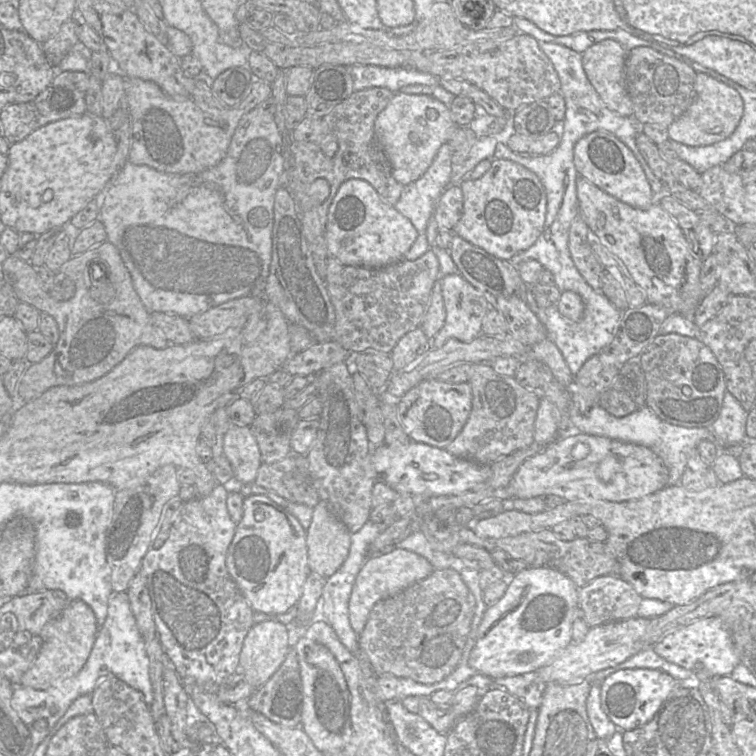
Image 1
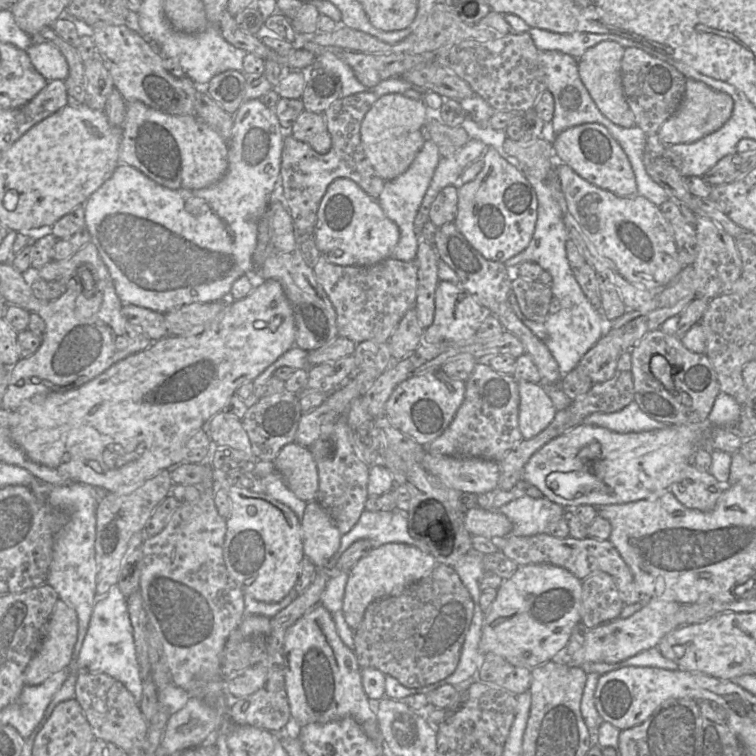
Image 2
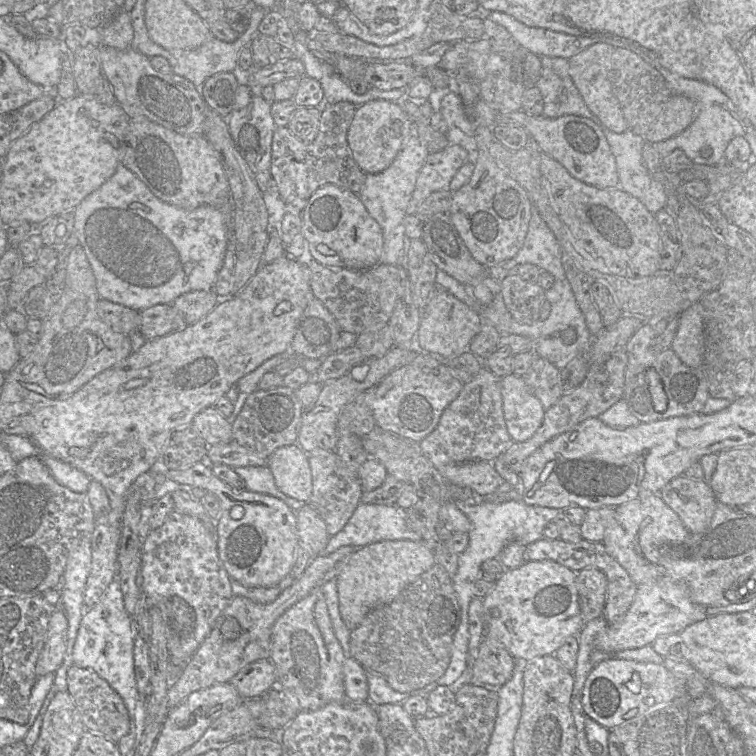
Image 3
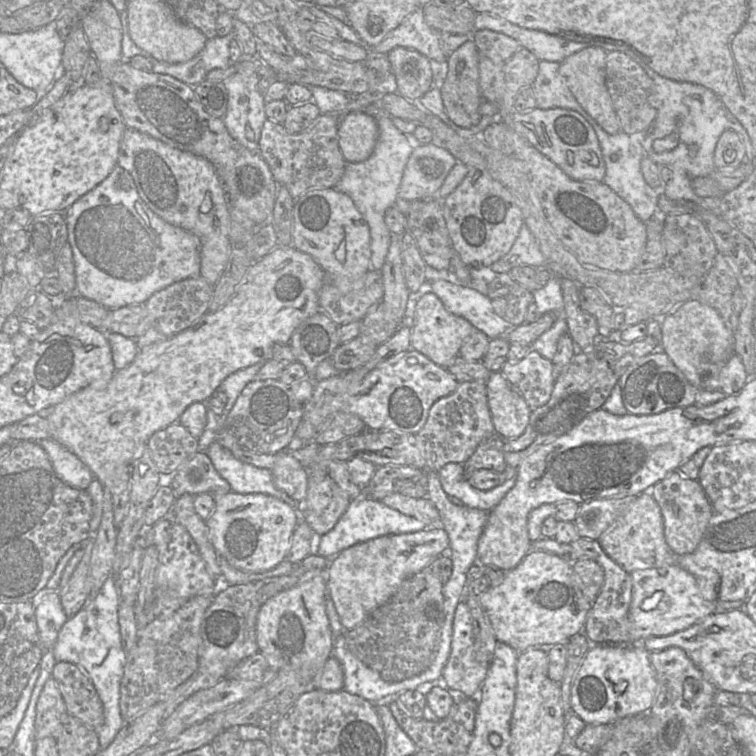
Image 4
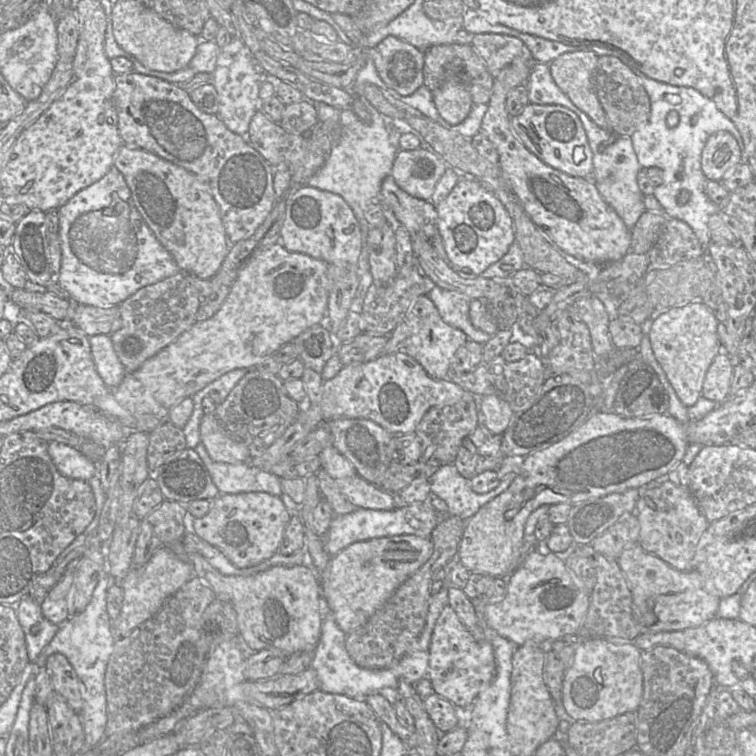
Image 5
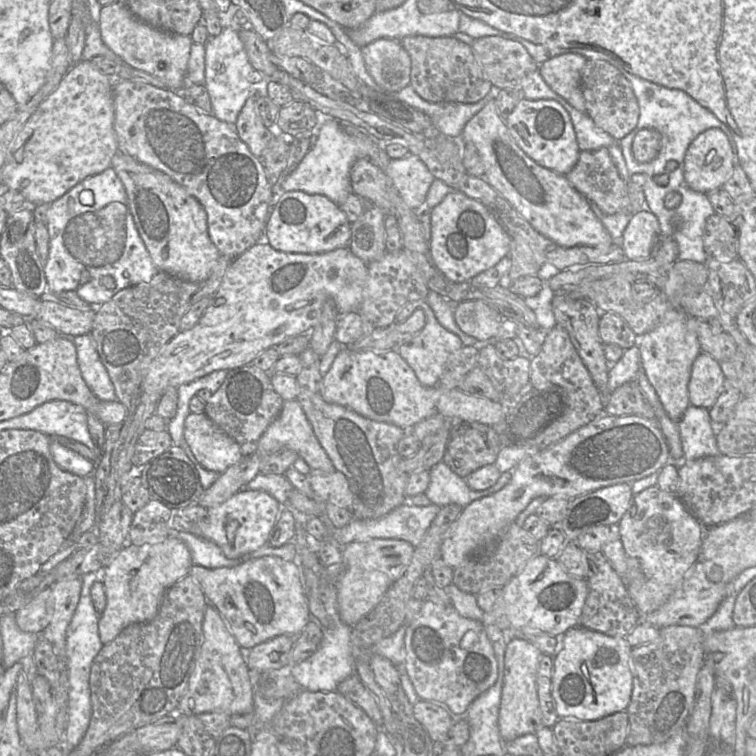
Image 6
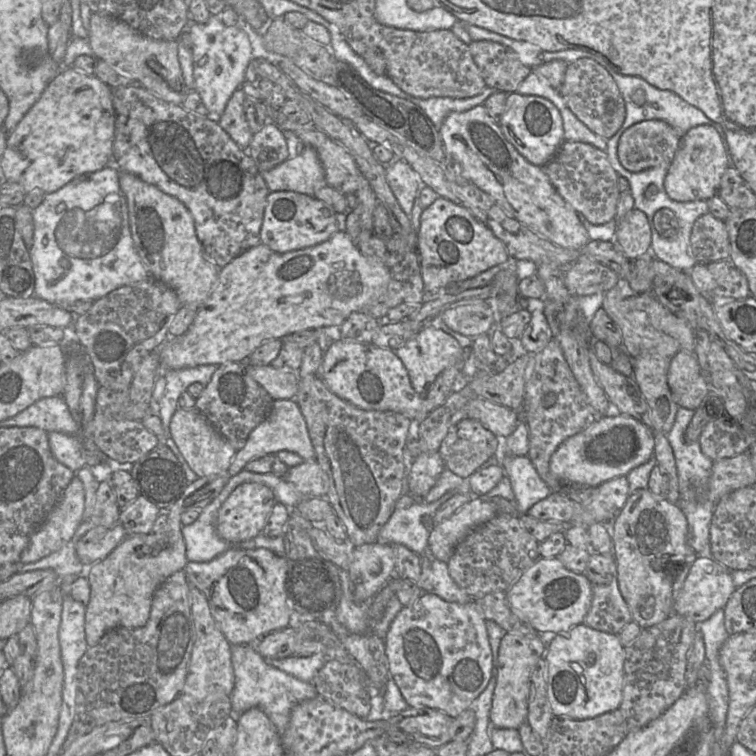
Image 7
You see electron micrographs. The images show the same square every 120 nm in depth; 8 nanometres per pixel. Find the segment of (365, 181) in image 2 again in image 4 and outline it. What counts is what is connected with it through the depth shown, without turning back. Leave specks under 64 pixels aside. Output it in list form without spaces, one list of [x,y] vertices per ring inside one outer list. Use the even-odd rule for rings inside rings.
[[[350,112],[321,114],[304,131],[291,134],[282,124],[267,119],[259,141],[259,153],[268,164],[278,185],[285,186],[298,199],[314,189],[335,188],[347,164],[338,144],[338,128]]]

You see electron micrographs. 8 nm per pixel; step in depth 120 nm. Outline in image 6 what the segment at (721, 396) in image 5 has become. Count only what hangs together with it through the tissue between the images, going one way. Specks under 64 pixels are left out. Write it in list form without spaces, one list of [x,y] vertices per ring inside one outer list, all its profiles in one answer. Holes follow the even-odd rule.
[[[701,352],[694,360],[688,384],[690,405],[709,409],[717,400],[725,376],[720,362]]]

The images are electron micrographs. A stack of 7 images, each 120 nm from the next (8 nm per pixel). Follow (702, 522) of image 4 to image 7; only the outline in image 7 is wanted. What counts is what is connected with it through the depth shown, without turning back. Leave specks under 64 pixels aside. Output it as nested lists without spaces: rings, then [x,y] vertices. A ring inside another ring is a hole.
[[[640,489],[631,493],[623,508],[616,515],[612,523],[608,524],[611,530],[611,538],[612,538],[612,556],[615,560],[617,567],[617,581],[619,590],[621,595],[623,596],[625,602],[627,603],[631,615],[632,620],[636,622],[642,629],[652,627],[665,619],[667,619],[672,613],[674,613],[674,604],[676,599],[679,596],[679,593],[683,587],[684,581],[689,573],[689,570],[697,558],[697,554],[693,551],[691,547],[687,544],[687,532],[688,532],[688,524],[687,519],[680,509],[679,505],[670,503],[665,497],[658,497],[652,494],[649,489]]]

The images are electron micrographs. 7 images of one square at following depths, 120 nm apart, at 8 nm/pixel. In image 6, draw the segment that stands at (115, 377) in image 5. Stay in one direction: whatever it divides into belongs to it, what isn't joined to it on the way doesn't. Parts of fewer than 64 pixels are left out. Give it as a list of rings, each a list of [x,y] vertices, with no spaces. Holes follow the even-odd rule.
[[[85,334],[74,337],[73,342],[81,375],[89,389],[102,401],[117,401],[113,382],[99,358],[93,338]]]

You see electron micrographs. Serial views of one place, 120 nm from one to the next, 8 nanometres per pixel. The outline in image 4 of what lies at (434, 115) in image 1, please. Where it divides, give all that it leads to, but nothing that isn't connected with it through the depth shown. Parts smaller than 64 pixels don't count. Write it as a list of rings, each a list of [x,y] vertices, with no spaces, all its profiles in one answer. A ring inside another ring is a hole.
[[[352,111],[338,128],[338,144],[347,163],[365,161],[372,154],[378,138],[376,119],[364,111]]]

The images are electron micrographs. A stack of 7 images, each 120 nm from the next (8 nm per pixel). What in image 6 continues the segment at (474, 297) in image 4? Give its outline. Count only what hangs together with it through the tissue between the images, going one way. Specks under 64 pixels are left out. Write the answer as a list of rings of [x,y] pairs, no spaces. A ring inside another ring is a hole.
[[[432,290],[429,291],[425,301],[434,311],[439,323],[450,332],[456,334],[461,339],[463,346],[474,346],[477,349],[480,349],[484,344],[488,343],[480,342],[476,338],[465,334],[458,327],[454,319],[454,311],[458,302],[445,298]]]

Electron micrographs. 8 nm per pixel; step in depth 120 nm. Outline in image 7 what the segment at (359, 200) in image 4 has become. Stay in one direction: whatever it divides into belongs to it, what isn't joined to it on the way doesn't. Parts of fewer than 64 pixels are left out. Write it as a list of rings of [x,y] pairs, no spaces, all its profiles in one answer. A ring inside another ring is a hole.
[[[306,147],[298,156],[286,159],[261,175],[270,192],[295,191],[313,196],[328,185],[321,161],[312,147]]]

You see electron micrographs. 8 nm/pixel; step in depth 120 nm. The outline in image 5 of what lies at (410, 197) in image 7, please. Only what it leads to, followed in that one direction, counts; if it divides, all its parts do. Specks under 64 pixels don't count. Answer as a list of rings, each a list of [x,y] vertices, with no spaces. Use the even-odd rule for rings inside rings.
[[[426,143],[415,150],[399,150],[390,176],[408,195],[430,200],[435,186],[448,169],[445,161]]]

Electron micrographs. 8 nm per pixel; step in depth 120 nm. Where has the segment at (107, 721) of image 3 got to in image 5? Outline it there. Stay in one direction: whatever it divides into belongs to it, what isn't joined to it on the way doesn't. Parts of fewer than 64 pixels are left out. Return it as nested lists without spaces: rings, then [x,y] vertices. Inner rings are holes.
[[[54,653],[47,658],[44,666],[50,675],[54,692],[65,699],[70,708],[78,714],[83,707],[80,680],[67,658]]]

